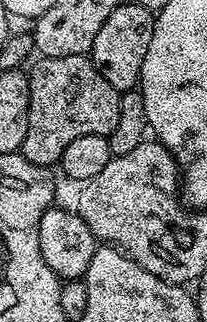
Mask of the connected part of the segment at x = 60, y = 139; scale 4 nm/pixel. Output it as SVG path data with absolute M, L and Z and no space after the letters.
M87 55L39 57L37 61L28 70L28 136L24 136L20 153L32 160L32 164L50 168L53 162L54 165L61 163L64 148L68 148L76 136L108 136L112 128L116 128L116 120L120 120L122 95L119 90L112 88L112 84L108 84L108 80L104 80L104 76L100 76L98 67Z

